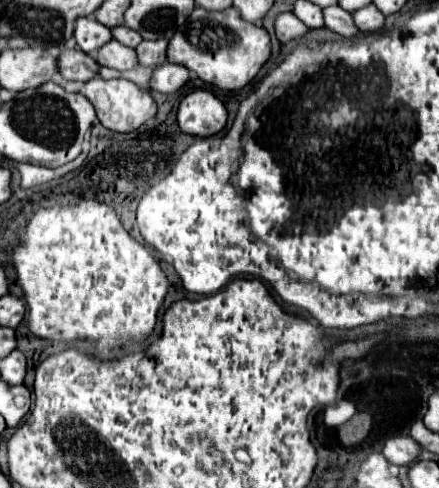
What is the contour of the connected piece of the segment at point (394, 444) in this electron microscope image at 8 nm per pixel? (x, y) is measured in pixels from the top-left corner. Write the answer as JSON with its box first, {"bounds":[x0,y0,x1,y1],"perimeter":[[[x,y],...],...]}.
{"bounds":[382,437,420,467],"perimeter":[[[392,437],[386,441],[382,453],[392,465],[402,467],[402,465],[410,465],[418,459],[420,445],[412,437]]]}

